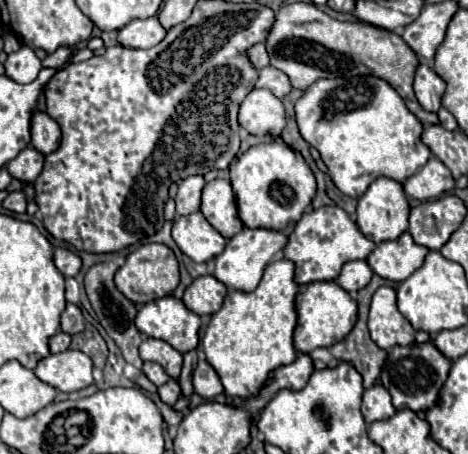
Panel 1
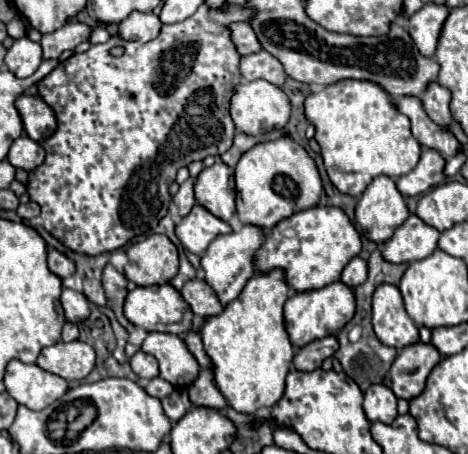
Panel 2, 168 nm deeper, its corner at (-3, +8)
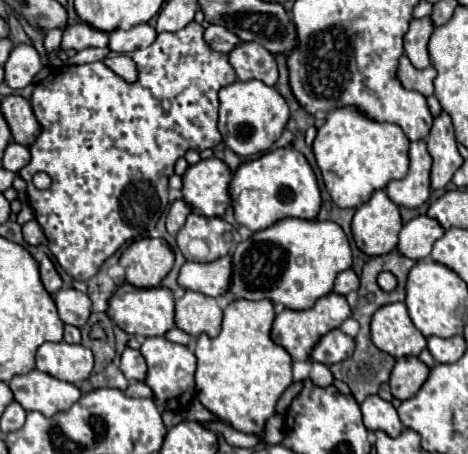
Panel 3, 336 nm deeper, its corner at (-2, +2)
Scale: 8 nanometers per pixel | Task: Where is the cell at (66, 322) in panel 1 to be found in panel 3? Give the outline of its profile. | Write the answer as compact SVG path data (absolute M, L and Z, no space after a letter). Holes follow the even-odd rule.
M61 288L55 294L55 304L59 310L59 316L65 324L73 324L81 328L89 320L91 312L91 300L87 294L75 288Z

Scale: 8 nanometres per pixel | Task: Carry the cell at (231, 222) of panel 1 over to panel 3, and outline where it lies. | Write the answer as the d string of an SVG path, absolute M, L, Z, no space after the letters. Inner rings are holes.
M219 158L199 160L183 174L183 200L191 206L191 212L203 216L223 216L229 206L229 182L231 170Z

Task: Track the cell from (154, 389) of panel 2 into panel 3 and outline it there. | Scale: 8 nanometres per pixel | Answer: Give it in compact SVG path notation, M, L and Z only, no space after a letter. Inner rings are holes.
M129 382L125 394L133 398L151 398L151 390L147 390L145 382Z

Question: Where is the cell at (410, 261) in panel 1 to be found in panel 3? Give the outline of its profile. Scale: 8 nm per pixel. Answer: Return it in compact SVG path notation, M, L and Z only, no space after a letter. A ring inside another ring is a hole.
M417 216L401 228L397 250L407 258L427 258L435 240L439 240L443 234L445 228L437 220L429 216Z

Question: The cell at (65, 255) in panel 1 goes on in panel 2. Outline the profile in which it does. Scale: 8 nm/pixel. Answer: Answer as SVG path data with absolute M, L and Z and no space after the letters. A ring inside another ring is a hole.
M48 248L48 266L60 278L66 278L76 272L76 264L56 248Z

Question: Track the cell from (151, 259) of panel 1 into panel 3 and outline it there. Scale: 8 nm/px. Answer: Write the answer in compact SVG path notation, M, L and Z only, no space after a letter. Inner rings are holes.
M141 238L129 244L119 262L127 270L129 284L137 288L153 288L169 274L173 252L163 238Z

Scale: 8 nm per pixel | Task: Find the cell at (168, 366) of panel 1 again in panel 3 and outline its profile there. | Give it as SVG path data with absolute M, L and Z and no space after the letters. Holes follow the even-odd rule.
M153 336L153 338L145 338L145 342L141 344L141 354L147 362L147 376L145 376L145 384L153 390L153 400L157 406L163 406L163 410L171 410L171 412L185 412L191 404L191 400L195 398L195 354L183 346L183 344L175 344L169 342L163 336Z

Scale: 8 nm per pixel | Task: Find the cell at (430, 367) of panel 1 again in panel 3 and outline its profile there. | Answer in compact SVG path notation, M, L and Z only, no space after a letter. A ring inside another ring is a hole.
M407 356L407 358L399 358L391 370L391 378L389 378L389 386L391 386L391 394L397 400L407 400L411 396L415 396L419 392L419 388L423 386L423 382L427 380L429 368L415 356Z

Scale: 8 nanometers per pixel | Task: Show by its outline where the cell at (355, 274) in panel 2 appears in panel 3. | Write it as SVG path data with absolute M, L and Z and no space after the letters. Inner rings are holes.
M349 268L349 270L343 270L343 272L335 278L333 292L347 296L349 292L353 292L353 290L357 290L357 288L359 288L359 278L357 278L357 274Z

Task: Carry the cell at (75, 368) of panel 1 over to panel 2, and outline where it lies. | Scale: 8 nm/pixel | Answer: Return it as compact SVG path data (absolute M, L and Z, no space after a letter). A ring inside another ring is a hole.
M58 342L40 352L36 364L46 372L58 374L64 380L84 380L94 368L94 348L86 342Z

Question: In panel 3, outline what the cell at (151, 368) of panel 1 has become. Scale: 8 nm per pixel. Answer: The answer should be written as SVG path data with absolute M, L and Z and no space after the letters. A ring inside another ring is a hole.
M125 348L123 354L121 354L121 372L127 376L127 378L135 378L135 380L143 380L145 374L147 374L147 364L141 356L139 350L133 350L133 348Z

